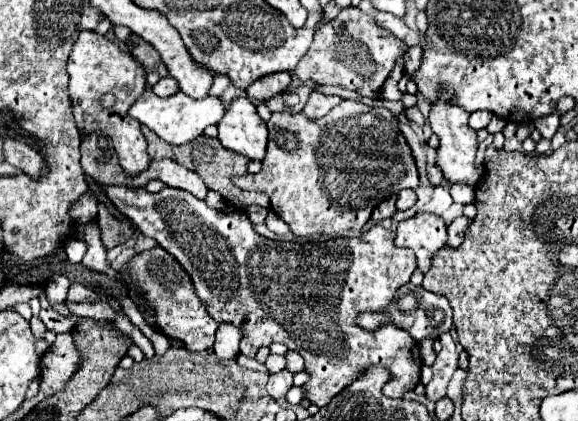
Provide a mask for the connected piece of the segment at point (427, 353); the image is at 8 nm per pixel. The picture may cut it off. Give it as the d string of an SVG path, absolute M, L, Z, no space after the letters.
M433 338L431 342L419 342L419 346L421 346L421 358L423 358L425 366L431 366L433 360L435 360L435 352L433 352L433 342L435 340L437 338Z

